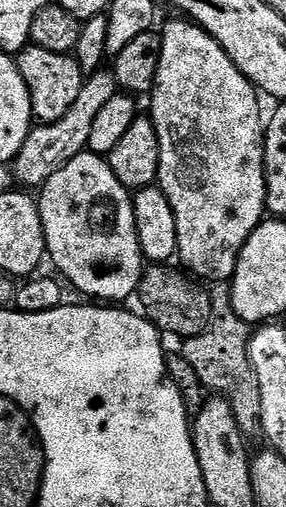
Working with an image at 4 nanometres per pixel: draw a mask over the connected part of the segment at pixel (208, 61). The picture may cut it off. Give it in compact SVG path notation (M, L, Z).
M178 19L169 21L161 28L162 56L149 93L149 117L156 128L160 146L157 186L145 187L139 193L164 192L175 212L180 265L202 281L219 283L232 279L241 246L267 214L265 115L261 112L256 86L231 61L222 46L200 26Z

